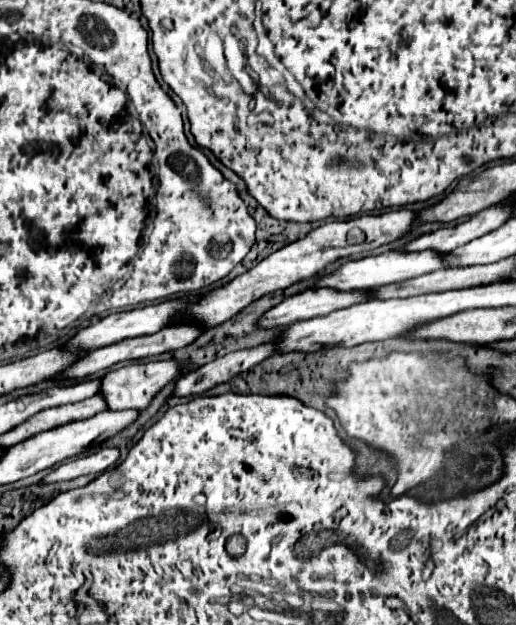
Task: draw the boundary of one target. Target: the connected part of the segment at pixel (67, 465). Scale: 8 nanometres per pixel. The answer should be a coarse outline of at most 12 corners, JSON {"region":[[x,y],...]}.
{"region":[[102,448],[96,454],[78,456],[44,482],[72,480],[82,474],[100,474],[120,460],[118,448]]}

